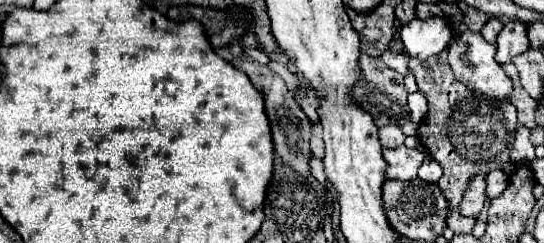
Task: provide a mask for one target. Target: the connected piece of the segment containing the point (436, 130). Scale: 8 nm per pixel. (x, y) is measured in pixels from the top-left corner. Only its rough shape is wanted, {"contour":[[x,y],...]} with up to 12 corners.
{"contour":[[447,50],[409,60],[417,134],[456,211],[473,176],[511,162],[517,110],[455,80]]}

